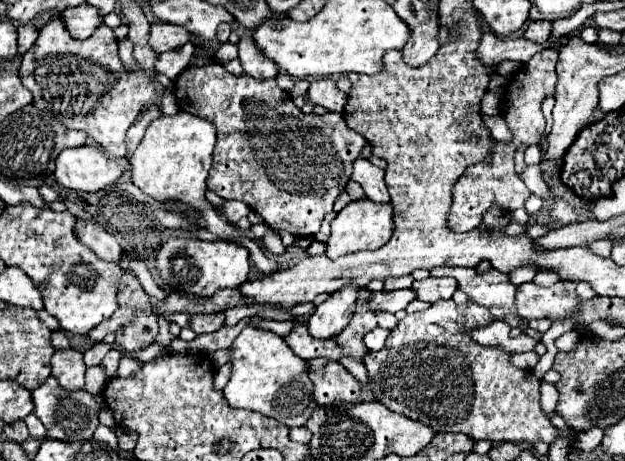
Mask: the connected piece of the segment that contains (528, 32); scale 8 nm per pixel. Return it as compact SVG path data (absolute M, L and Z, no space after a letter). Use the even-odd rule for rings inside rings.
M531 21L525 29L525 39L533 43L545 43L551 35L551 23L549 21Z

